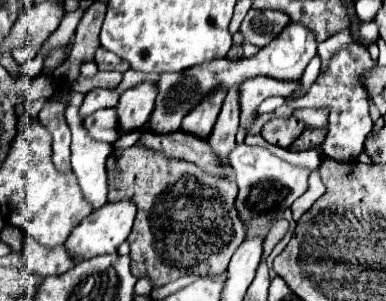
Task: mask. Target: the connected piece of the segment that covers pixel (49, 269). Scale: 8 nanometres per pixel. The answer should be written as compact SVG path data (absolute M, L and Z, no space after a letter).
M24 238L22 258L26 262L26 270L38 276L58 276L76 266L76 262L72 260L64 246L46 248L34 242L32 238Z

